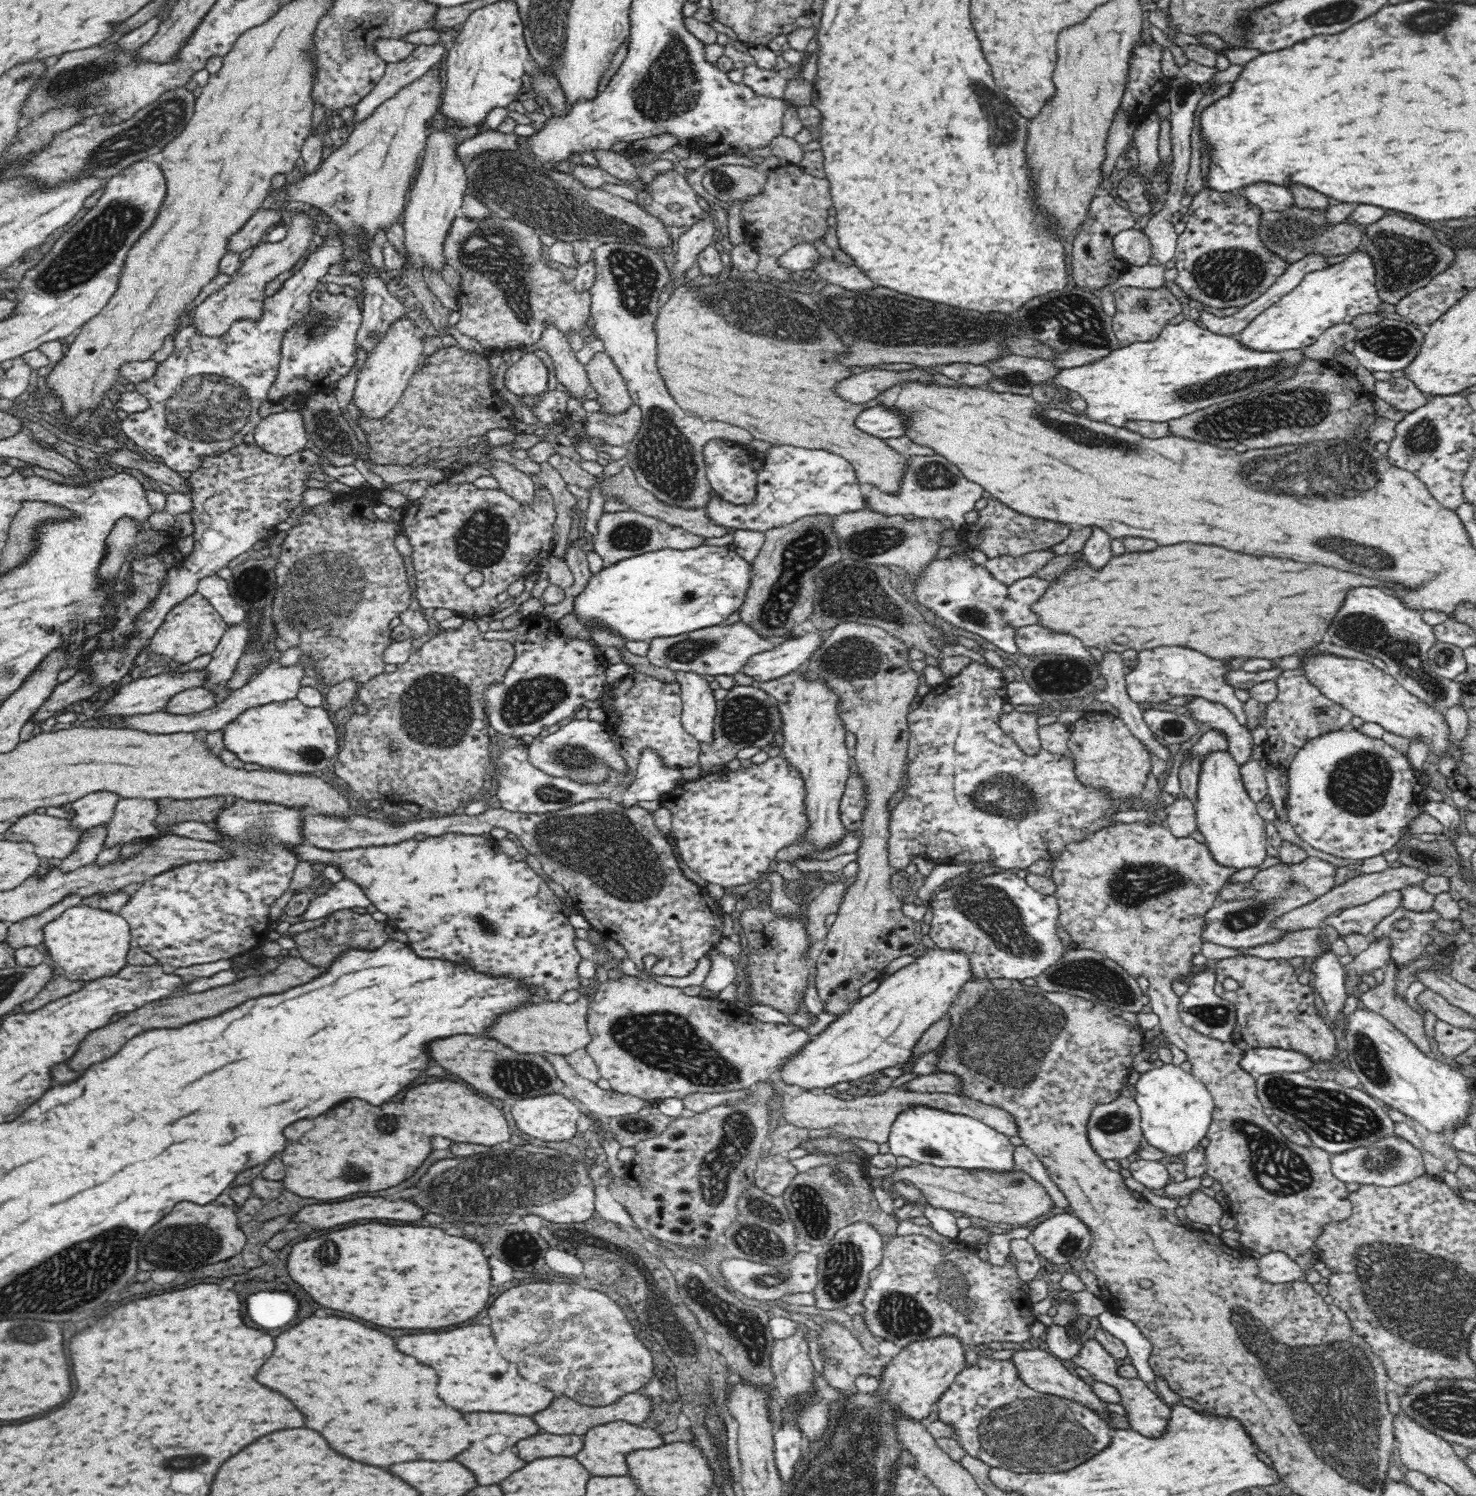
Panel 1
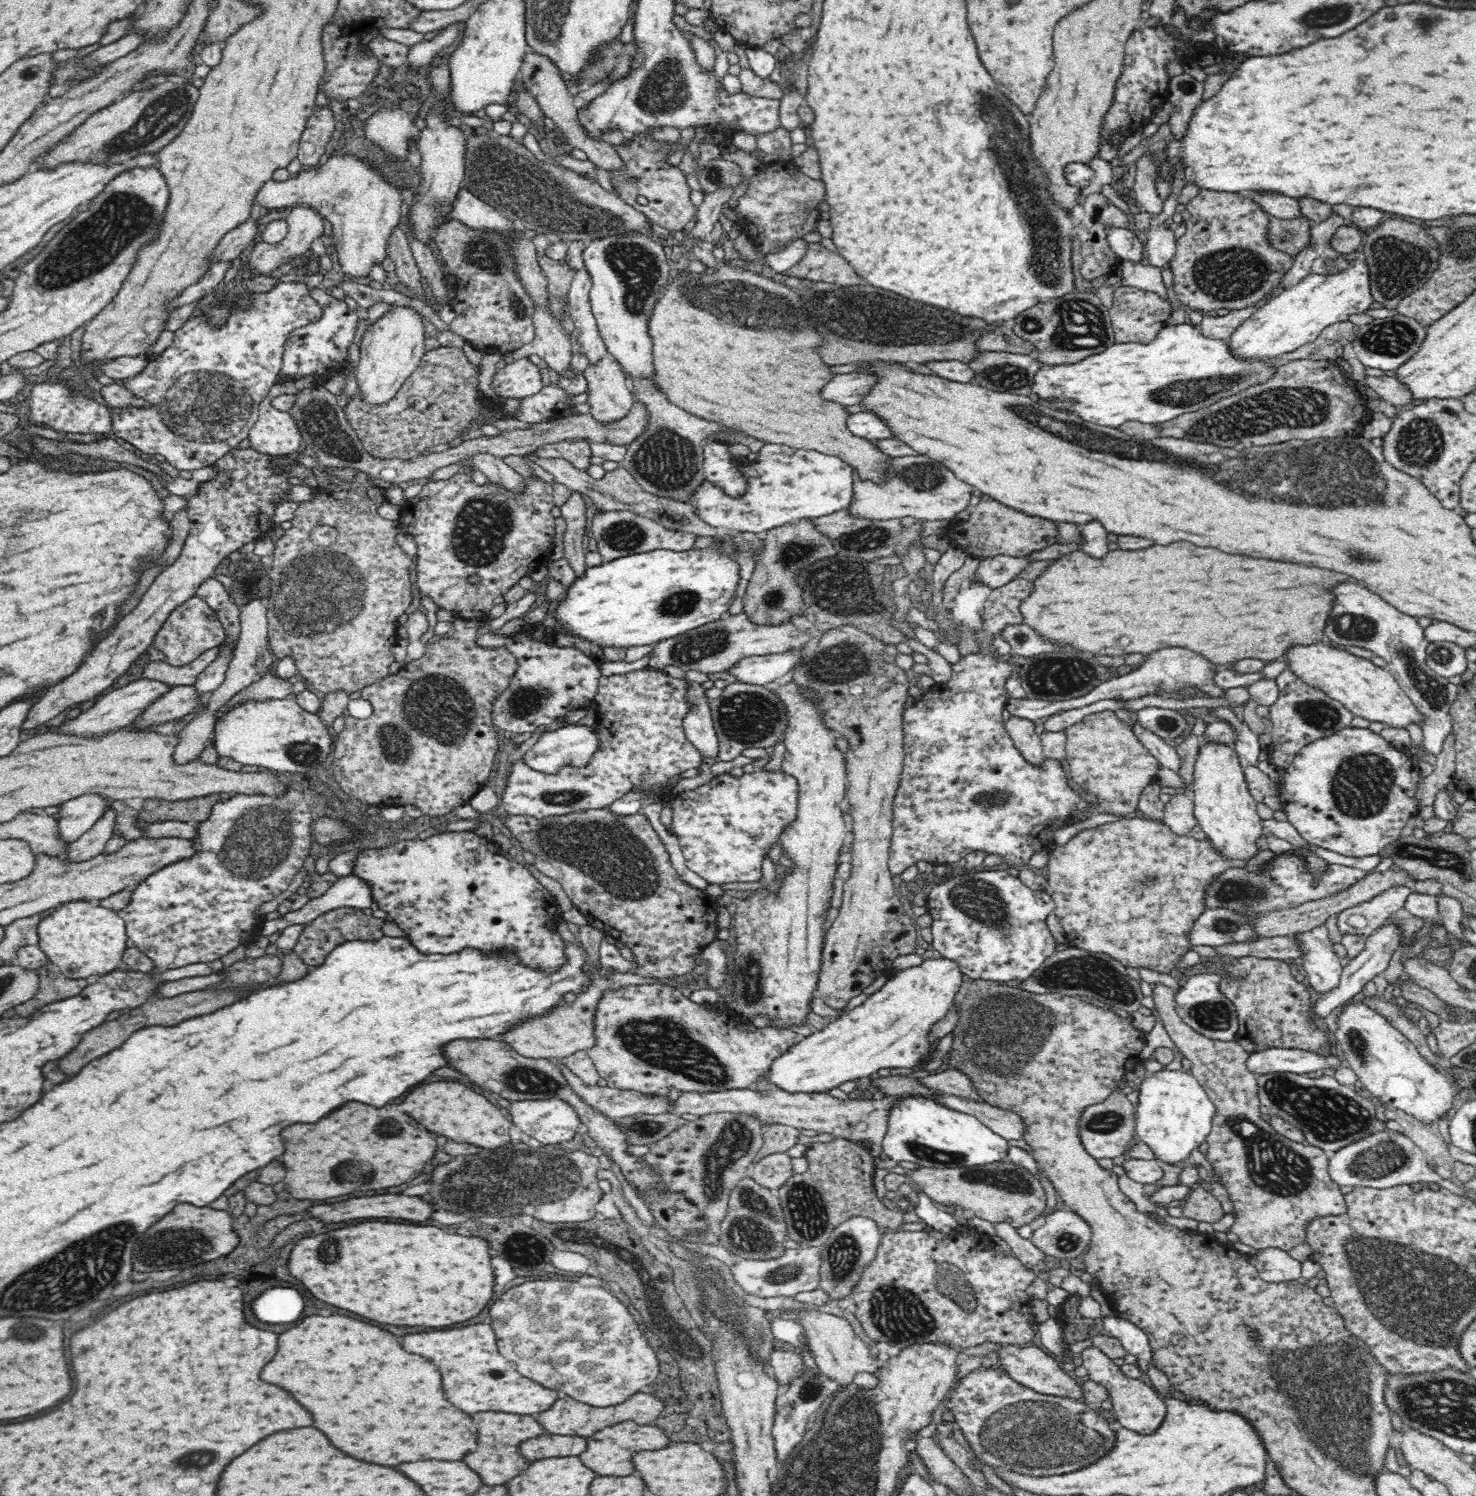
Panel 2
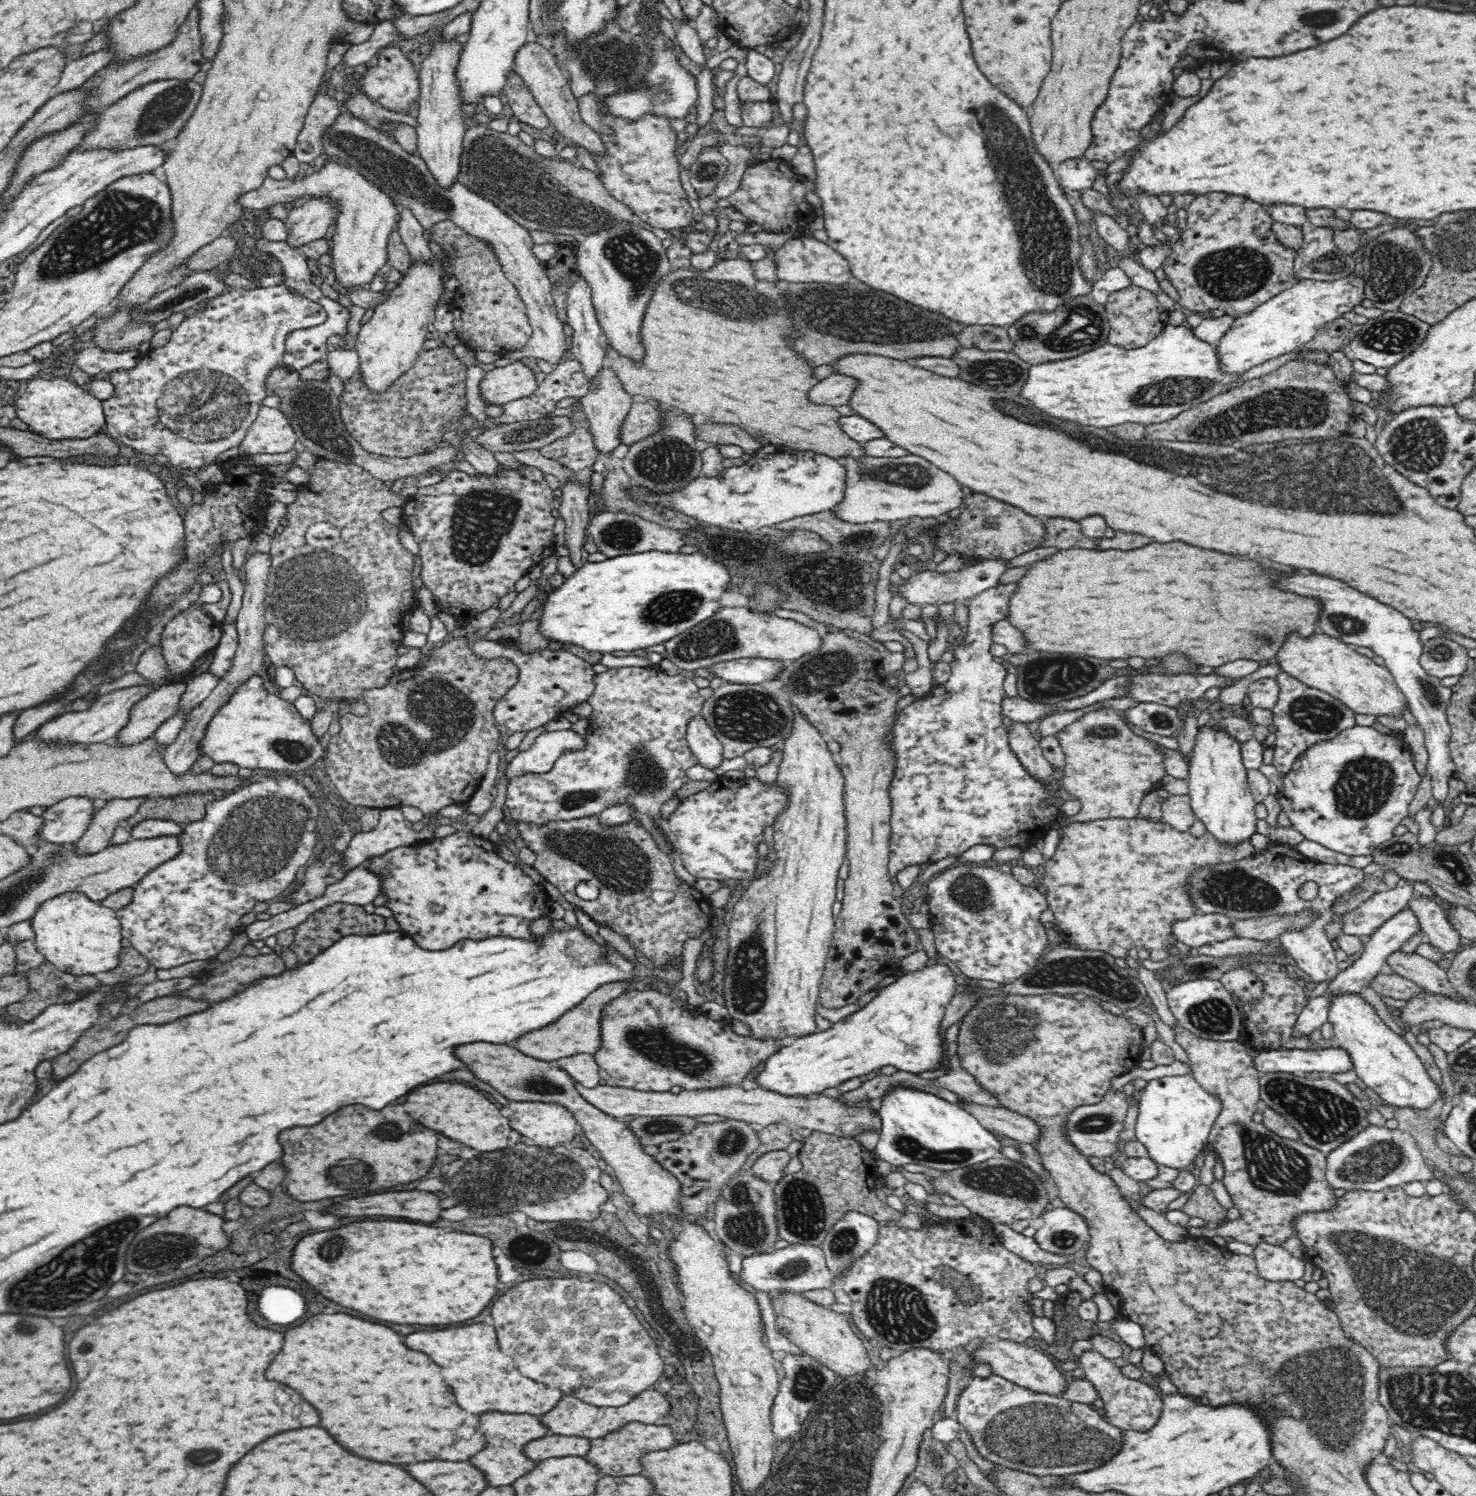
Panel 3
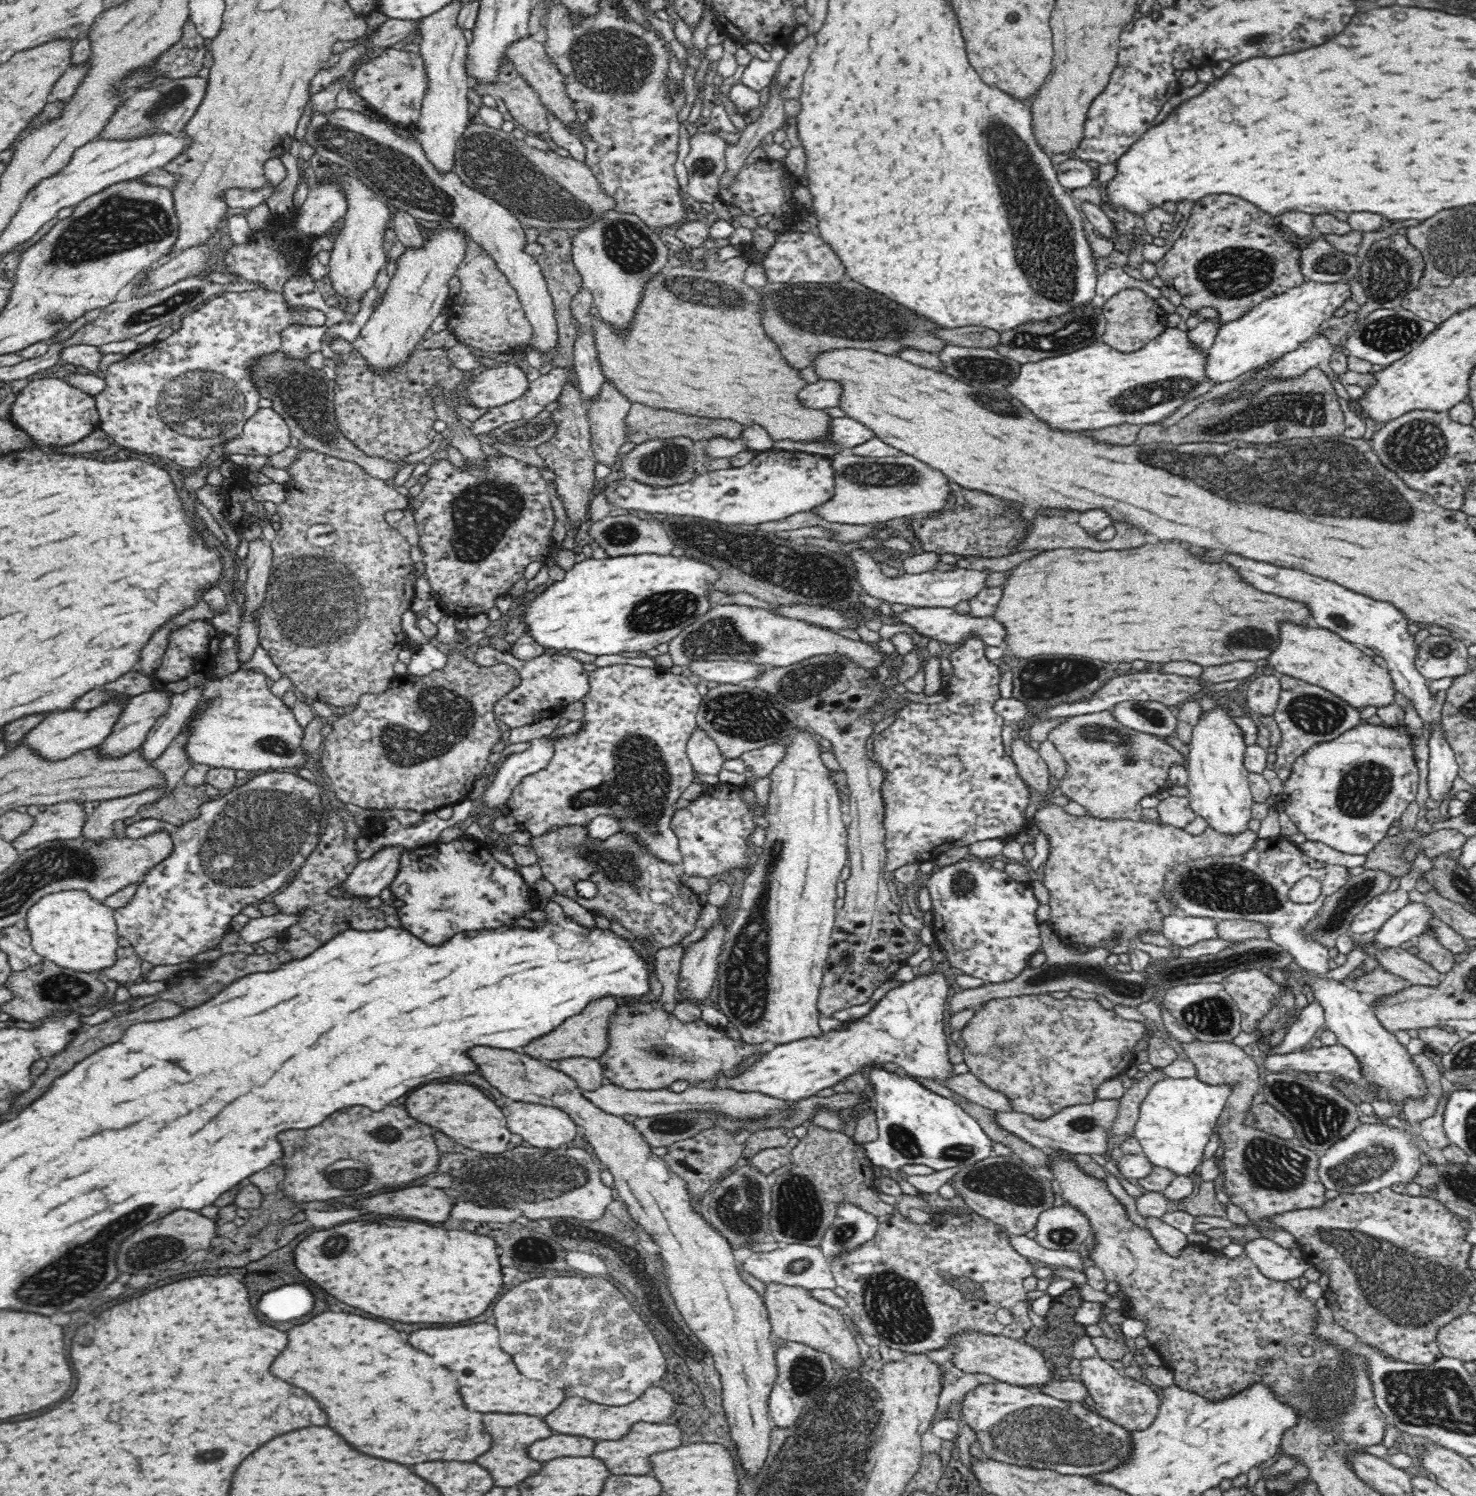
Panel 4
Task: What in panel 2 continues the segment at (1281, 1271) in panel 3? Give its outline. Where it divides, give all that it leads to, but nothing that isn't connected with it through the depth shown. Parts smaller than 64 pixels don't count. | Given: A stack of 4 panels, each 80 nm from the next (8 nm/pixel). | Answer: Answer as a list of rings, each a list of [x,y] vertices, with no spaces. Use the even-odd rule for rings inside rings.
[[[1262,1248],[1255,1255],[1255,1268],[1260,1278],[1270,1282],[1297,1280],[1301,1277],[1302,1264],[1287,1251],[1279,1248]]]

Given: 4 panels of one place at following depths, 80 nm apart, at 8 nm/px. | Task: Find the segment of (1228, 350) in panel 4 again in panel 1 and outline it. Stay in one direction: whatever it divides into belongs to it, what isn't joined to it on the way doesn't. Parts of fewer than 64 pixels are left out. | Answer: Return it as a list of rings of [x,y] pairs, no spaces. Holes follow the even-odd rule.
[[[1358,251],[1358,254],[1350,253],[1346,260],[1335,264],[1332,268],[1310,272],[1302,282],[1285,296],[1282,296],[1278,303],[1266,308],[1250,324],[1246,325],[1236,336],[1238,343],[1250,351],[1258,352],[1284,352],[1302,349],[1308,344],[1316,342],[1316,339],[1330,326],[1340,323],[1350,323],[1358,314],[1376,313],[1376,307],[1381,304],[1378,297],[1378,290],[1374,285],[1375,269],[1372,258],[1365,251]]]

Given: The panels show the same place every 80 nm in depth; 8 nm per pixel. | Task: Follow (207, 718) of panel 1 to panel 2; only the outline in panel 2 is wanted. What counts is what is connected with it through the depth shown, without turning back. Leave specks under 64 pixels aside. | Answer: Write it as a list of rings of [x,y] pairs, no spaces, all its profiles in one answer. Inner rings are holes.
[[[272,671],[266,672],[247,689],[240,691],[235,697],[232,697],[230,702],[224,705],[224,708],[218,712],[218,717],[222,717],[223,713],[236,707],[238,702],[244,702],[244,700],[268,700],[268,698],[288,699],[290,698],[290,692],[292,692],[290,681],[278,677],[278,675],[274,674]]]

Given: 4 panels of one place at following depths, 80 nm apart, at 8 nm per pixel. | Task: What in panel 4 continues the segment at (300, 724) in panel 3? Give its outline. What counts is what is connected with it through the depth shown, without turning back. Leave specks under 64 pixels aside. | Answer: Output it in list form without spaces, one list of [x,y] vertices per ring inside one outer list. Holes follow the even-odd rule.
[[[195,620],[189,622],[172,632],[170,642],[162,656],[160,666],[148,674],[153,687],[152,691],[162,688],[164,693],[174,696],[185,693],[190,689],[200,689],[200,700],[196,704],[193,714],[185,723],[187,744],[185,754],[190,764],[206,765],[212,768],[230,768],[234,771],[243,770],[247,773],[250,770],[296,770],[306,760],[308,755],[304,755],[301,750],[302,738],[307,734],[294,717],[293,710],[286,707],[283,701],[274,696],[274,693],[266,685],[266,675],[254,670],[236,670],[226,676],[217,676],[217,658],[219,657],[220,632],[208,623],[208,620]]]

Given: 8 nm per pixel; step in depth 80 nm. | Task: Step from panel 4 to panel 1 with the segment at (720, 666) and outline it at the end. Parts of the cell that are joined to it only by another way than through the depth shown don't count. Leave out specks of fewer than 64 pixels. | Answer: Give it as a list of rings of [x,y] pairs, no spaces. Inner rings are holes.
[[[822,632],[794,636],[776,645],[772,650],[755,654],[738,670],[752,678],[753,683],[763,683],[789,675],[812,656],[823,640]]]

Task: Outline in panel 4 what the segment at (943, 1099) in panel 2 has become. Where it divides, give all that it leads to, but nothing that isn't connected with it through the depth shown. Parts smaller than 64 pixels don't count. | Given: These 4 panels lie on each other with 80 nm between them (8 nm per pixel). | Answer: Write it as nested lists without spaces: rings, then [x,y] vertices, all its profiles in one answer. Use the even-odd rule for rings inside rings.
[[[1099,1100],[1090,1104],[1074,1104],[1062,1108],[1046,1120],[1038,1120],[1022,1112],[997,1112],[996,1120],[1001,1127],[1025,1140],[1028,1144],[1044,1150],[1064,1151],[1071,1154],[1101,1154],[1108,1149],[1108,1128],[1116,1118],[1117,1100]]]

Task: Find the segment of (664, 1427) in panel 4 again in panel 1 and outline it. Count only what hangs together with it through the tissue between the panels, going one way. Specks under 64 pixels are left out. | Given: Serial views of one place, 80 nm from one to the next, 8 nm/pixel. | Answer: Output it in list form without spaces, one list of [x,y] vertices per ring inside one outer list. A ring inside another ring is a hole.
[[[616,1421],[608,1423],[606,1426],[592,1428],[590,1432],[584,1434],[584,1448],[576,1456],[582,1466],[594,1474],[594,1476],[626,1476],[629,1466],[626,1466],[626,1456],[634,1450],[646,1448],[658,1448],[664,1444],[662,1435],[649,1427],[641,1427],[638,1424],[630,1424],[626,1421]]]

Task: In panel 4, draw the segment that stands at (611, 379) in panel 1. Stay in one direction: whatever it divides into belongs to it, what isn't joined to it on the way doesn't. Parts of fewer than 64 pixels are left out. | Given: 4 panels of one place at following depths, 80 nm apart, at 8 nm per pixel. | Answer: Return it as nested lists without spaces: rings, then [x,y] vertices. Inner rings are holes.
[[[608,381],[602,385],[595,399],[583,401],[589,416],[591,445],[596,462],[609,468],[618,462],[618,450],[628,440],[625,420],[631,403]]]

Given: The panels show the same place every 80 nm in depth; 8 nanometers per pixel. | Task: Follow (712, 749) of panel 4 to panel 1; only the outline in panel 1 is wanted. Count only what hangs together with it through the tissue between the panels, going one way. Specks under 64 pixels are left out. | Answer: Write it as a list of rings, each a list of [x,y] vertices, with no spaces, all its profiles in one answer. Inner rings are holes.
[[[674,670],[674,675],[681,686],[682,727],[698,743],[712,745],[716,699],[709,682],[695,672]]]

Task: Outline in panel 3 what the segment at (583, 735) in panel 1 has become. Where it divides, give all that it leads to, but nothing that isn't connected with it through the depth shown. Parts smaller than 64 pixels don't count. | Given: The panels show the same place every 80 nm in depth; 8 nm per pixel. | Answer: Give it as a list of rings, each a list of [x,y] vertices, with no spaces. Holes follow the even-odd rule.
[[[572,730],[544,731],[536,738],[530,750],[516,754],[505,764],[503,772],[507,784],[524,774],[546,774],[553,768],[552,764],[560,754],[583,747],[586,747],[585,736],[580,736]]]

